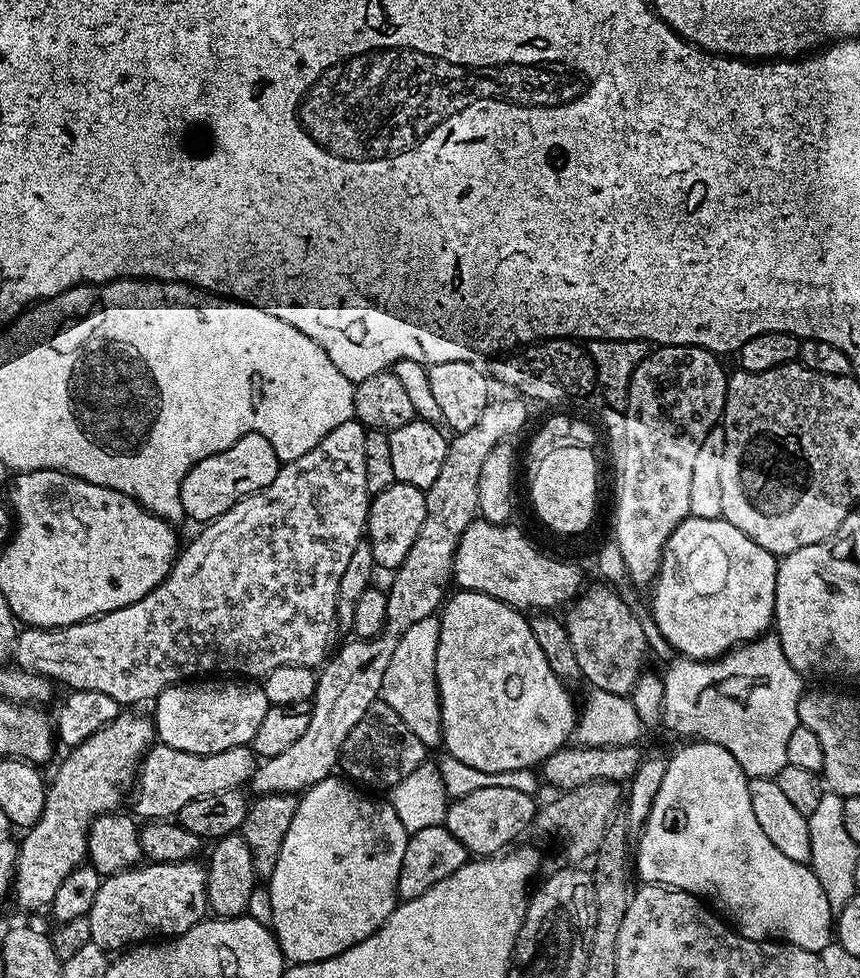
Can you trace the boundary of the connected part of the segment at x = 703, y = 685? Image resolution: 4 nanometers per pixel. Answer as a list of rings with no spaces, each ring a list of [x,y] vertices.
[[[765,634],[716,660],[676,658],[662,675],[663,727],[688,736],[684,738],[699,738],[730,750],[749,778],[775,778],[778,770],[788,764],[786,741],[800,722],[798,702],[806,691],[806,680],[786,662],[776,635]]]

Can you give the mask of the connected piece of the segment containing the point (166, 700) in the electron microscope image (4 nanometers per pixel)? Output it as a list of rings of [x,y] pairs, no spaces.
[[[181,682],[173,684],[171,688],[166,689],[160,696],[156,697],[154,701],[154,707],[156,707],[154,727],[159,743],[174,746],[174,750],[201,751],[200,720],[204,723],[209,738],[216,740],[213,744],[210,744],[211,751],[220,752],[226,746],[243,741],[245,739],[243,726],[236,724],[231,732],[228,729],[228,716],[259,718],[266,714],[270,705],[263,687],[259,683],[232,683],[236,684],[204,684],[201,688],[188,688],[192,686]]]

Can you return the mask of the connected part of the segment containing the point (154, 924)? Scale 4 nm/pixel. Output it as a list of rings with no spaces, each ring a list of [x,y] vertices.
[[[195,859],[174,861],[172,864],[145,863],[143,866],[127,868],[125,872],[115,872],[112,876],[103,877],[100,881],[98,898],[94,898],[94,906],[90,906],[87,916],[90,922],[90,938],[95,947],[116,948],[124,950],[153,938],[171,938],[181,936],[209,915],[208,873],[203,863]]]

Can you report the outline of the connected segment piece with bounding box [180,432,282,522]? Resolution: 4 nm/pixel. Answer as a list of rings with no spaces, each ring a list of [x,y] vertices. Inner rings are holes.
[[[251,432],[234,446],[222,450],[218,454],[210,454],[210,458],[202,458],[188,471],[180,487],[182,510],[190,521],[207,522],[217,520],[226,510],[230,510],[242,498],[270,486],[278,474],[282,461],[274,454],[274,446],[266,442],[266,438],[259,432]]]

